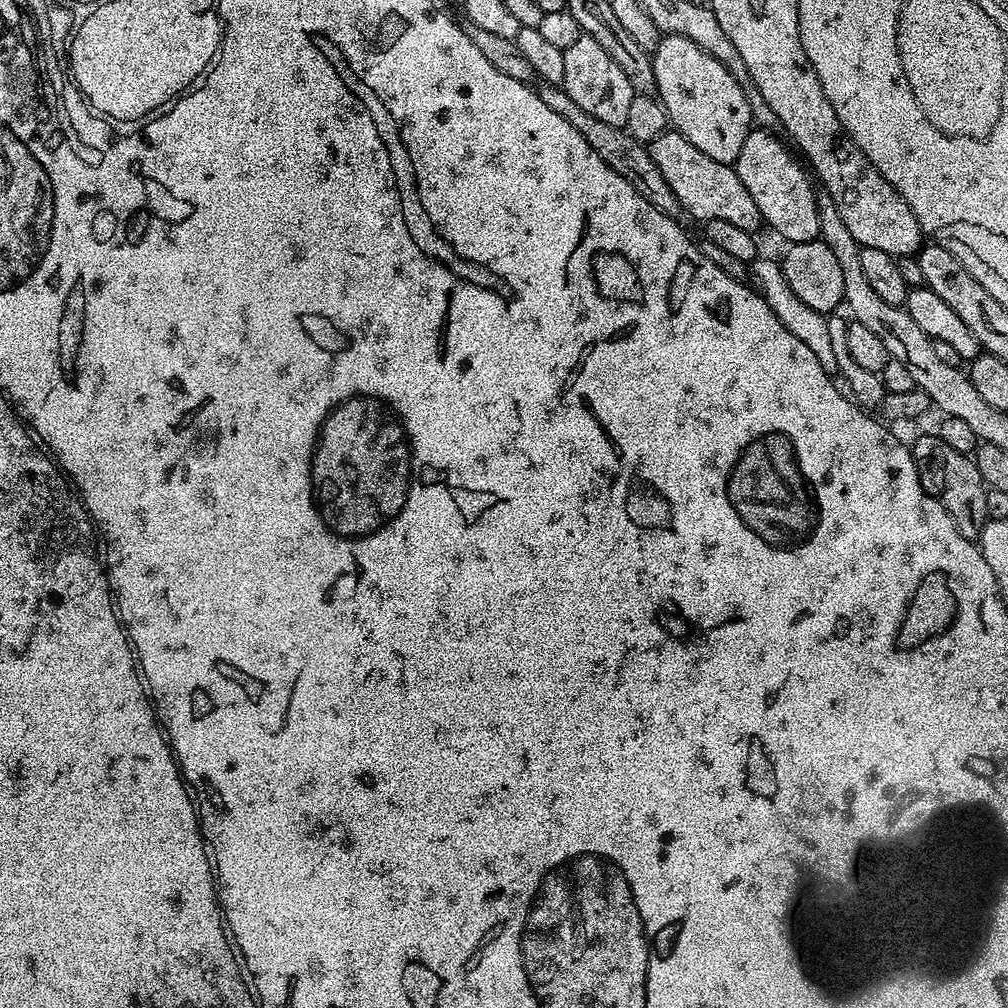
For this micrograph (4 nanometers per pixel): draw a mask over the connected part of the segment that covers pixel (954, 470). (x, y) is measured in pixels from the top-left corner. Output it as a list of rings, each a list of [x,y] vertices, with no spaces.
[[[939,434],[920,436],[916,441],[911,441],[910,451],[924,489],[936,497],[948,511],[954,526],[958,526],[958,534],[973,542],[979,541],[982,530],[989,522],[986,498],[990,489],[985,484],[982,474],[978,474],[975,459],[969,453],[946,446]]]

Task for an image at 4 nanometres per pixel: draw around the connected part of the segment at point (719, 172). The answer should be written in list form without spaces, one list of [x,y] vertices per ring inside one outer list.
[[[666,130],[652,141],[650,151],[654,166],[662,170],[662,178],[666,178],[666,184],[674,190],[674,196],[685,213],[689,212],[699,222],[725,220],[741,230],[759,233],[759,228],[762,228],[760,211],[758,206],[754,206],[754,198],[750,198],[750,190],[742,186],[742,178],[738,178],[733,165],[714,162],[714,158],[702,154],[698,146],[693,146],[675,130]]]

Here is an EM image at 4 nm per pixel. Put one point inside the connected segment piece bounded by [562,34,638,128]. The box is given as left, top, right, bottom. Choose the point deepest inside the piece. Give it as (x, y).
(593, 79)

